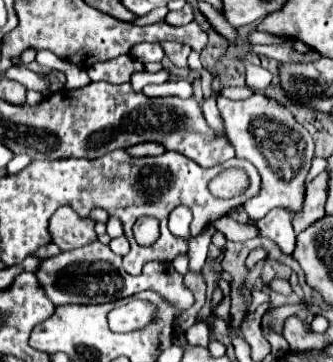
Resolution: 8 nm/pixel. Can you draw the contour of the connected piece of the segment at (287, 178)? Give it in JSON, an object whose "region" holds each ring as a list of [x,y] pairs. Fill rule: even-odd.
{"region":[[[253,93],[245,101],[231,101],[223,95],[217,97],[217,107],[225,121],[227,139],[235,149],[235,157],[247,159],[261,175],[261,189],[243,207],[251,219],[265,217],[275,207],[287,207],[299,211],[303,205],[303,181],[313,159],[313,139],[303,125],[299,125],[293,113],[267,99],[263,93]]]}

